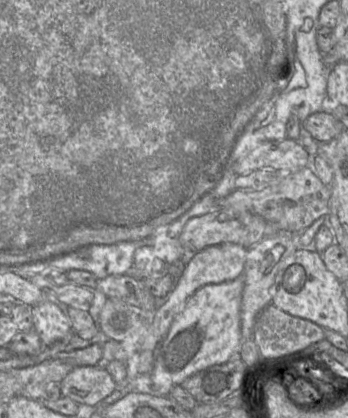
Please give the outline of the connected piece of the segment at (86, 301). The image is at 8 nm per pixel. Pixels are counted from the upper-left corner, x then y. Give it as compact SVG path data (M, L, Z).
M41 275L26 278L41 289L47 298L51 298L59 305L66 305L89 310L94 300L94 290L77 284L56 285Z

